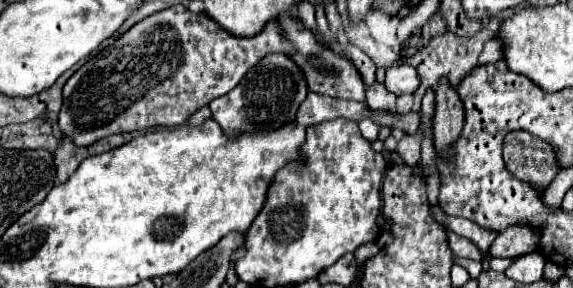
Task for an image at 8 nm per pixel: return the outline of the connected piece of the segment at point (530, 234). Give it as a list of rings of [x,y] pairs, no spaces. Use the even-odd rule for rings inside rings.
[[[513,225],[507,231],[501,231],[491,245],[493,257],[519,257],[529,251],[537,251],[537,233],[527,225]]]

